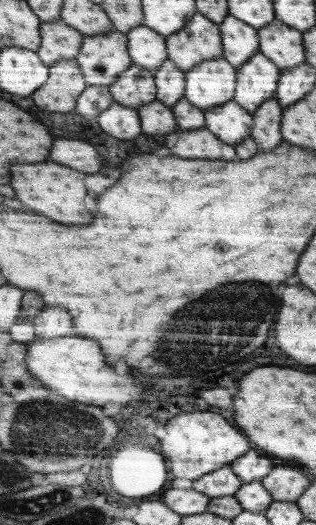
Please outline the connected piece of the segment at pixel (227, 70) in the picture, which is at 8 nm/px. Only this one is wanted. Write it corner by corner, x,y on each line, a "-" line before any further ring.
223,56
202,61
185,75
183,97
199,109
218,108
234,99
238,70

